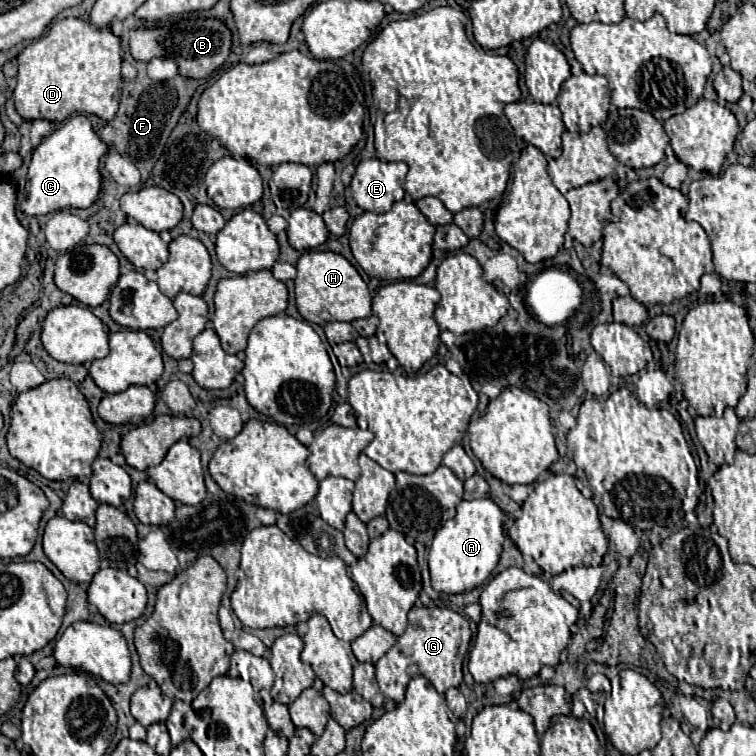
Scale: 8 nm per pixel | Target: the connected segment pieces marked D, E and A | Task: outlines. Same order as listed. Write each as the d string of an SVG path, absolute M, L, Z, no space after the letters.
M64 18L50 26L44 38L32 40L18 54L14 104L24 120L64 120L74 112L112 120L118 110L118 80L122 82L120 38L108 28L96 28L82 18Z
M362 160L350 184L356 204L368 212L388 212L394 202L404 198L406 174L408 166L404 162Z
M490 498L462 500L456 510L456 516L444 522L444 526L436 532L428 550L432 586L434 590L446 594L460 594L480 586L496 568L504 542L504 512Z

